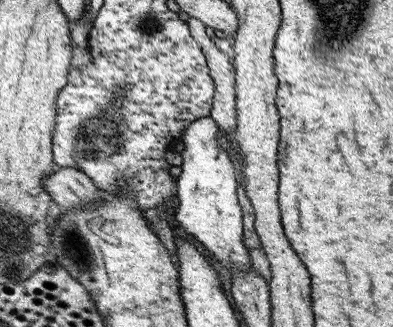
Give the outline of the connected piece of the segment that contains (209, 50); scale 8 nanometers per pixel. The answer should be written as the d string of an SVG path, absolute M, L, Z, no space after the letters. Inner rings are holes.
M193 17L186 21L189 33L199 45L209 68L209 76L213 80L214 93L209 117L215 120L219 131L233 132L236 128L234 110L234 71L227 54L222 53L205 33L205 25Z

